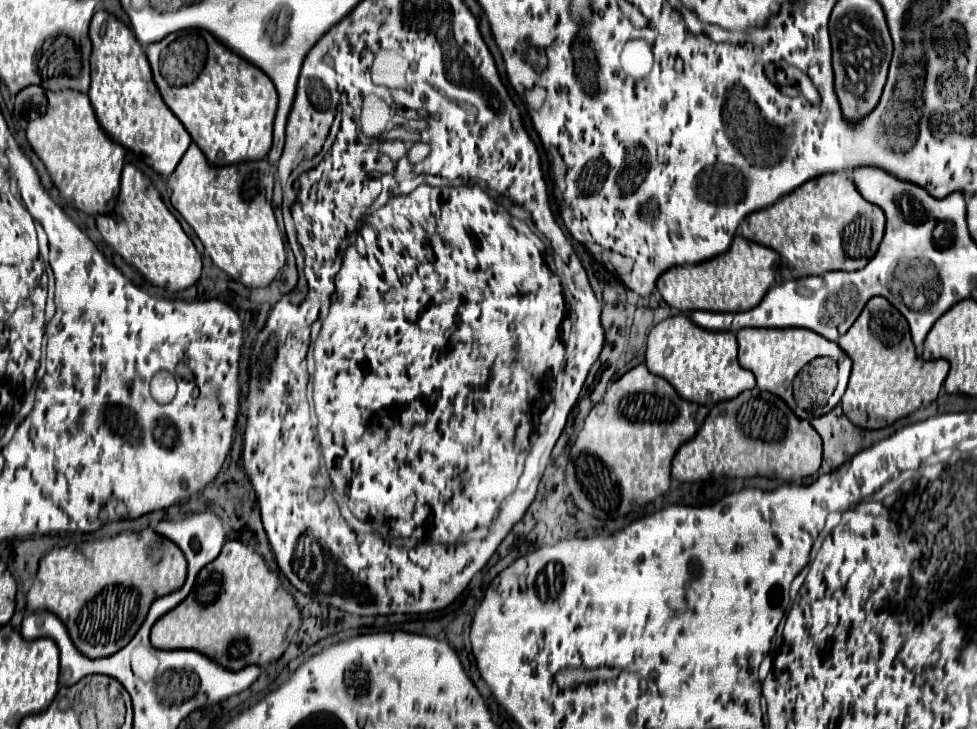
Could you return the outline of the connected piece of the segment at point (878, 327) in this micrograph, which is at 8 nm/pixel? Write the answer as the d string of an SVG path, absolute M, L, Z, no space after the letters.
M872 298L858 316L858 320L852 324L852 328L838 340L838 346L852 360L852 376L842 400L842 410L848 416L848 420L852 420L852 424L856 424L858 428L876 430L894 424L898 418L904 418L920 406L934 402L944 384L950 364L946 360L925 361L918 357L906 323L902 314L888 300Z

